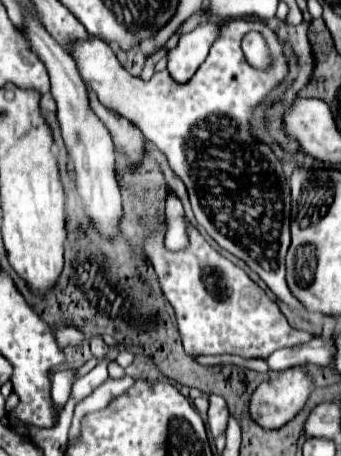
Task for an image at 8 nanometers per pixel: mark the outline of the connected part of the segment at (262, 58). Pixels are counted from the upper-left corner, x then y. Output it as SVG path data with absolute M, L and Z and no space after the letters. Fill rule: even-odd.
M258 32L246 34L242 40L242 50L244 50L244 56L250 62L250 66L254 66L258 70L268 70L272 66L272 54L270 54L262 34L258 34Z

